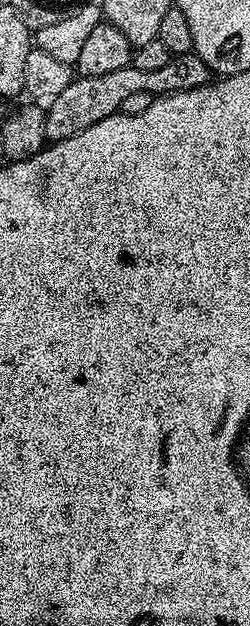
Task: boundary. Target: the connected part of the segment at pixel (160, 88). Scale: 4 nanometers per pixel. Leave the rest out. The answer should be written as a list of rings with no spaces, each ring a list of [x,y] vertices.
[[[194,52],[172,56],[169,66],[161,66],[161,70],[137,70],[129,67],[113,70],[110,74],[79,76],[72,79],[65,90],[61,90],[57,99],[50,101],[46,109],[45,134],[51,142],[73,138],[73,134],[81,134],[81,130],[93,126],[93,122],[101,122],[101,118],[114,116],[119,111],[121,102],[126,102],[133,94],[149,91],[154,97],[170,96],[171,93],[181,90],[197,90],[212,83],[212,80],[211,68],[205,66],[205,62],[201,62],[201,58]]]

